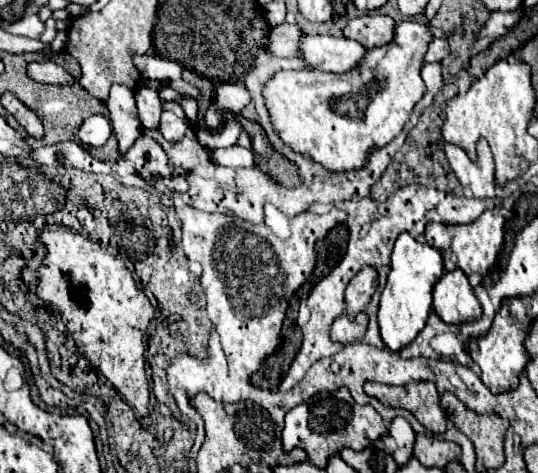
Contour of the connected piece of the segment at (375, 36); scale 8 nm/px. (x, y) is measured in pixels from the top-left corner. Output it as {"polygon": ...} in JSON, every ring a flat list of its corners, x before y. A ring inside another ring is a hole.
{"polygon":[[358,16,348,20,344,26,344,36,360,42,364,48,384,46,392,40,394,20,390,16]]}

